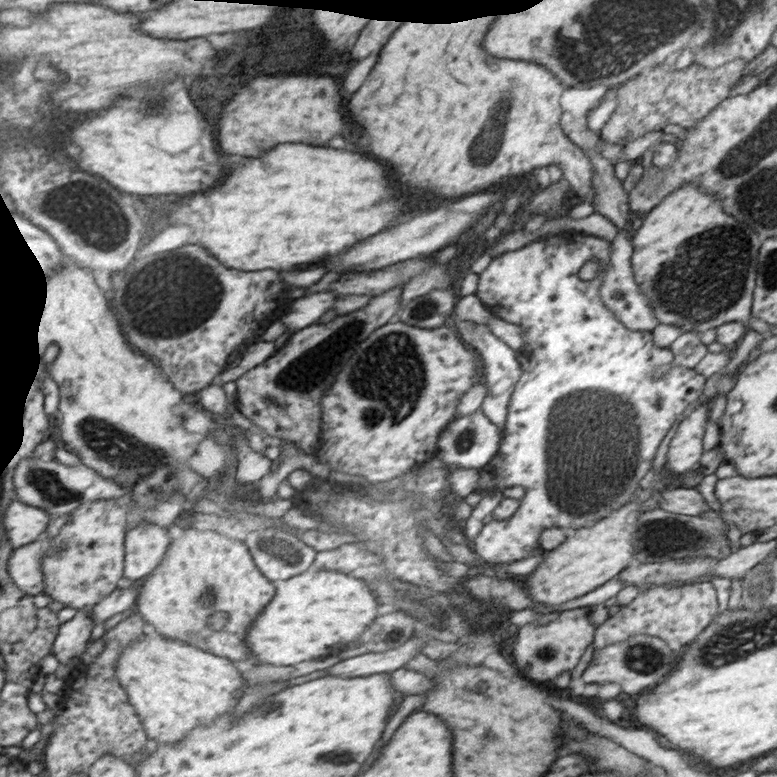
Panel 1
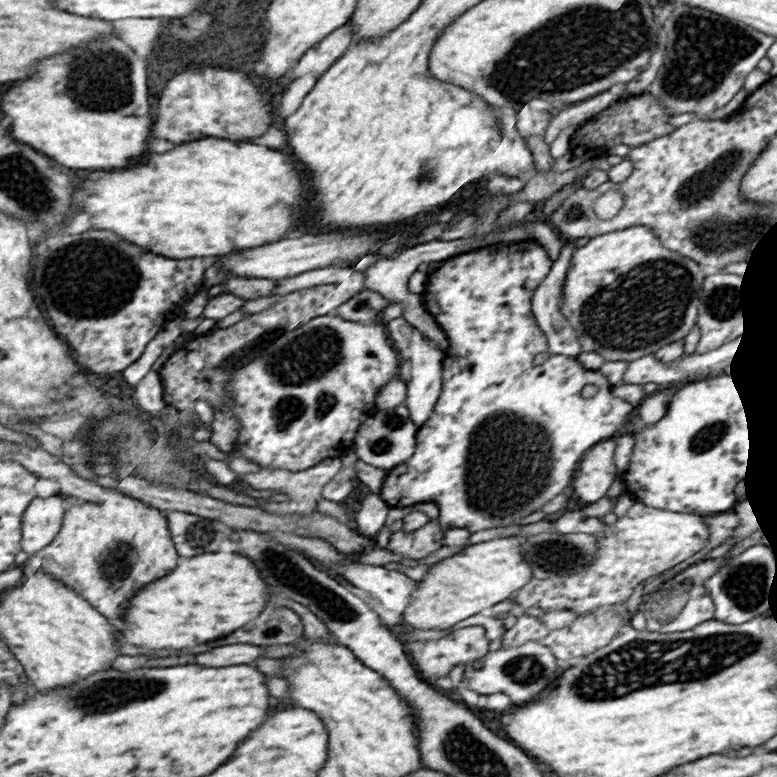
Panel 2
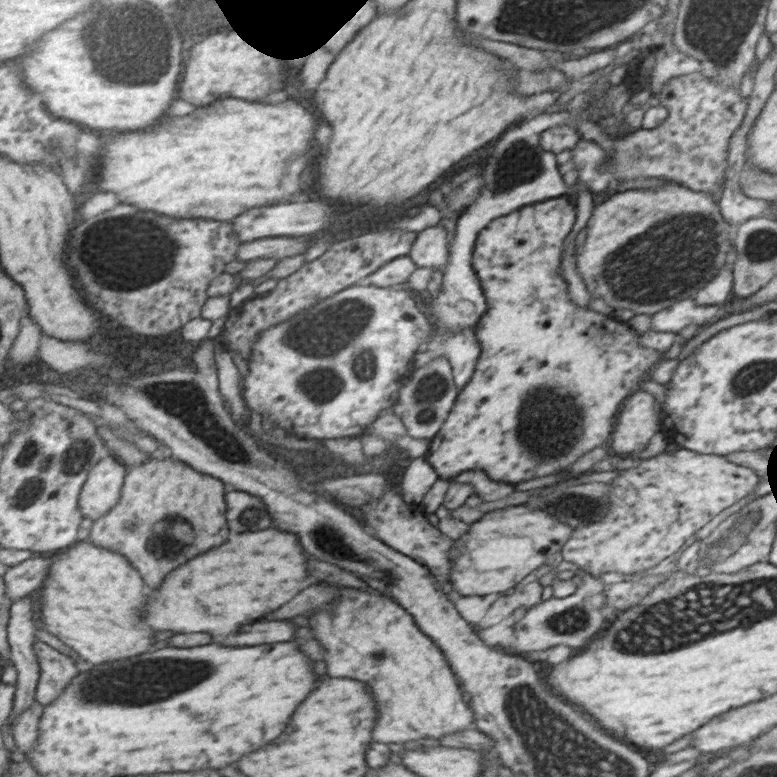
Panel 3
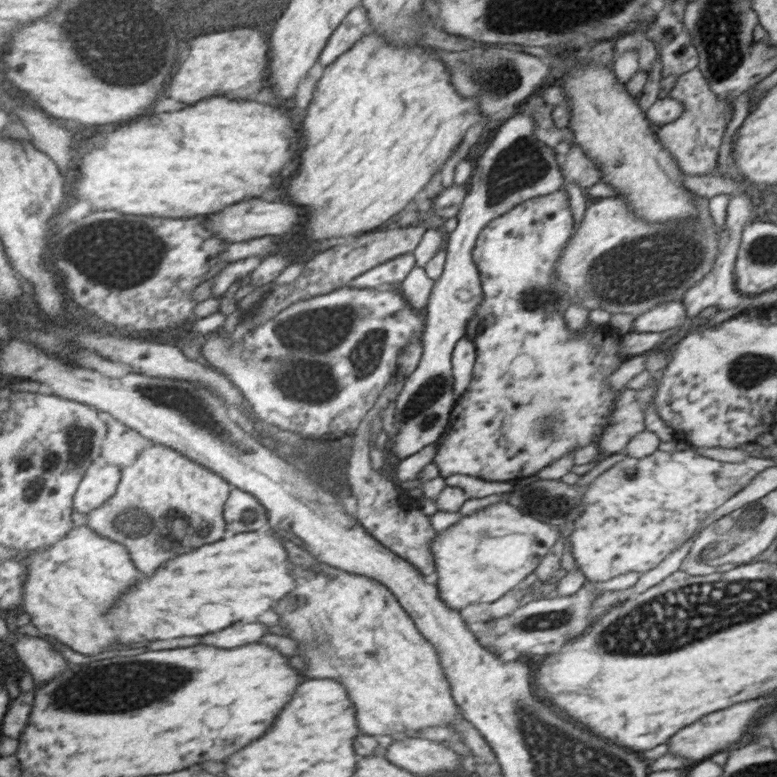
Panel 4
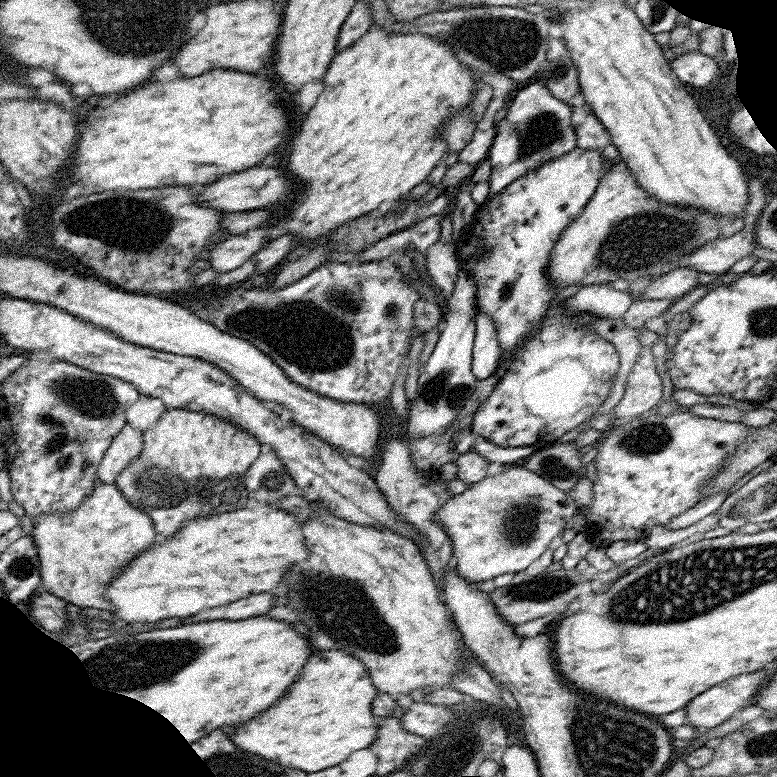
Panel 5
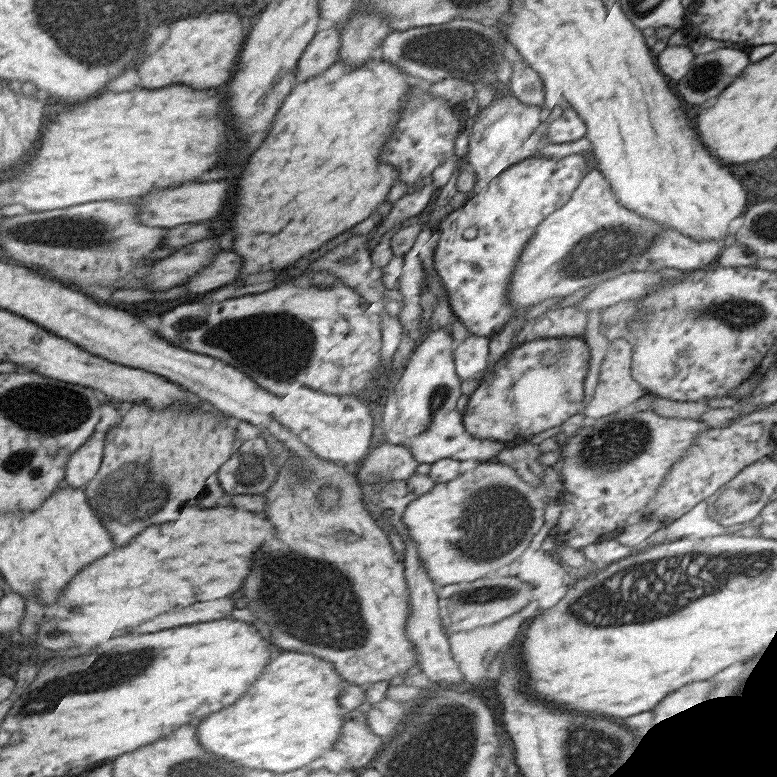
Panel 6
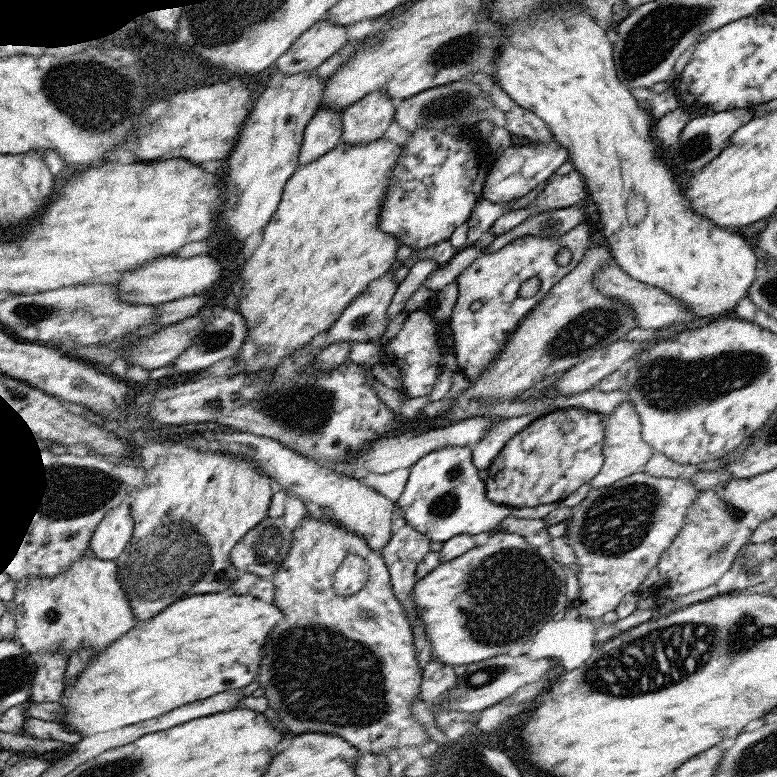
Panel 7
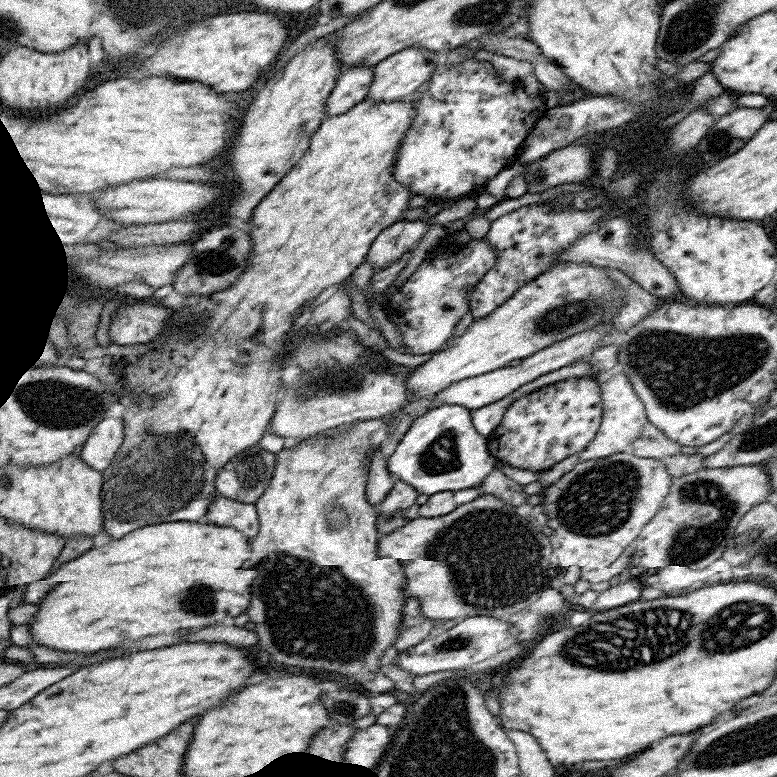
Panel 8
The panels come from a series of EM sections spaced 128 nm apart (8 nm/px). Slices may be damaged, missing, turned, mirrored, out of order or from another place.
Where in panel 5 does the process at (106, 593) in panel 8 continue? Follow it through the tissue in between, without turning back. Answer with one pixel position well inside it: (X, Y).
(218, 559)

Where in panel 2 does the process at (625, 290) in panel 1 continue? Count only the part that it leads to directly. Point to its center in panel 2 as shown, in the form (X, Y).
(546, 301)

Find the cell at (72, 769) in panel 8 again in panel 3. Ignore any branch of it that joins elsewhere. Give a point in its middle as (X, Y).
(173, 711)

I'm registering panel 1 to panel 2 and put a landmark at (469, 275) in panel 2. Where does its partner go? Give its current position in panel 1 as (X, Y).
(526, 267)

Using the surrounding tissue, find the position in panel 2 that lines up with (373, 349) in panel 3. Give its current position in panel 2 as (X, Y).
(332, 381)

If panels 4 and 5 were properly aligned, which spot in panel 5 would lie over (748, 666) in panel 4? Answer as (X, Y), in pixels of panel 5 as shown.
(776, 629)

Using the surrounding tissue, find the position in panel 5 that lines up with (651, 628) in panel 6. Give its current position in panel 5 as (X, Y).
(671, 628)

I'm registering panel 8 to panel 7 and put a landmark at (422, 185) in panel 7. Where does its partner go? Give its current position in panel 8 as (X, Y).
(456, 139)

